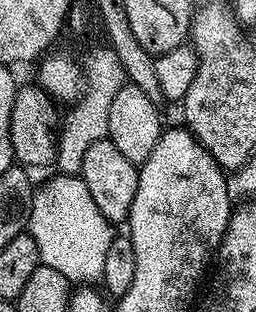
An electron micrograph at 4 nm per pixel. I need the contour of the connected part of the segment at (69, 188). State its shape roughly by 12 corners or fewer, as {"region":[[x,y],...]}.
{"region":[[82,176],[34,190],[39,260],[72,283],[102,282],[117,236]]}

